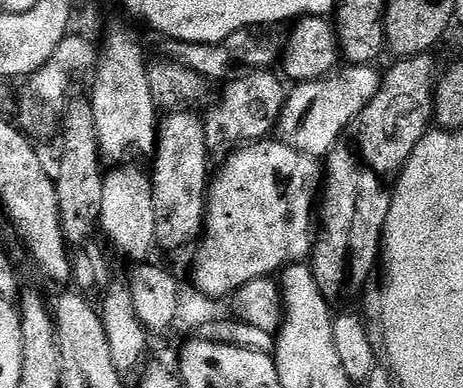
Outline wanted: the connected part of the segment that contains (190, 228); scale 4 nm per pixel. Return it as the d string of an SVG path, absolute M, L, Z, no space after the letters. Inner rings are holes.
M179 114L166 116L169 118L166 121L164 118L160 122L155 148L151 153L153 156L151 201L157 210L155 241L160 248L162 245L165 249L181 249L189 244L192 246L203 229L204 206L197 199L197 183L207 165L205 151L207 134L200 124L189 125L188 119Z

